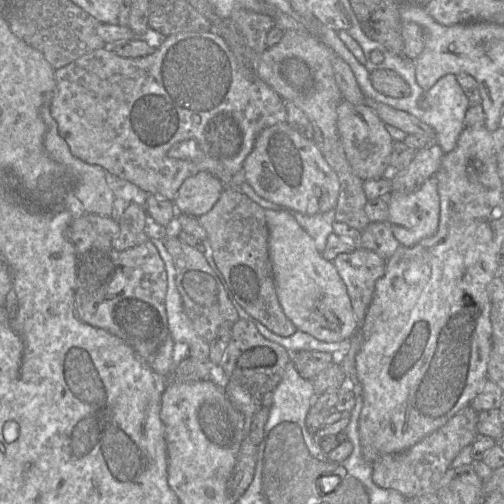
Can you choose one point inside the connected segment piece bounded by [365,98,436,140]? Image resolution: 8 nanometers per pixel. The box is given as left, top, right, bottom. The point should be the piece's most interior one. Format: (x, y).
(402, 120)

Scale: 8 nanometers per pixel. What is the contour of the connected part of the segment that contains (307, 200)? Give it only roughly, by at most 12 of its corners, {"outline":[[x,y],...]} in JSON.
{"outline":[[287,122],[260,132],[240,172],[306,215],[336,208],[336,172]]}

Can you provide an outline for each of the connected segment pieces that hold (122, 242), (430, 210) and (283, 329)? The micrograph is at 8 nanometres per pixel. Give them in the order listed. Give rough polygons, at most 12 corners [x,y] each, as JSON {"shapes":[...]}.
{"shapes":[[[130,203],[119,221],[114,248],[124,251],[148,240],[145,209]],[[438,180],[391,192],[387,221],[401,245],[437,232]],[[225,187],[197,219],[241,307],[279,336],[265,209]]]}

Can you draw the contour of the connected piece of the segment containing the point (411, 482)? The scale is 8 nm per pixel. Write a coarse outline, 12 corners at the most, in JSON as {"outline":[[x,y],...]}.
{"outline":[[468,406],[412,447],[372,464],[406,498],[436,493],[478,435]]}

